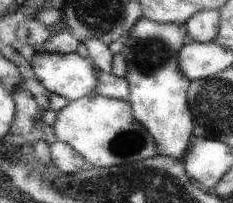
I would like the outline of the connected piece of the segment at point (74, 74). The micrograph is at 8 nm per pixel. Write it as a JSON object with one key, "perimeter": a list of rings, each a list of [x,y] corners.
{"perimeter":[[[35,50],[31,65],[38,82],[52,94],[66,97],[69,102],[86,95],[94,95],[93,90],[97,83],[96,70],[94,70],[96,66],[88,57],[82,58],[78,53],[45,53]]]}

